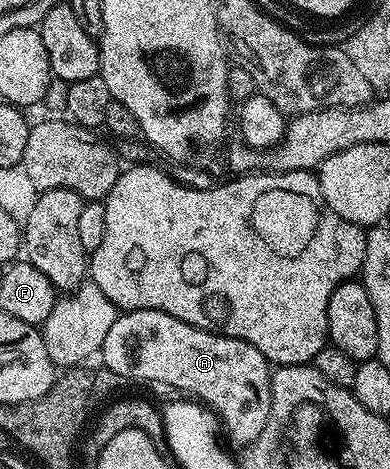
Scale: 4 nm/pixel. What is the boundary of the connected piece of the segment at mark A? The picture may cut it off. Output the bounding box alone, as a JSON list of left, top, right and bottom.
[101,310,273,448]

